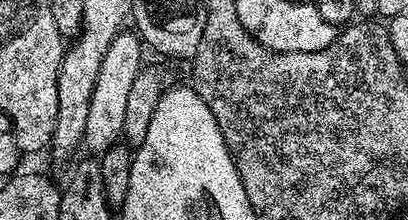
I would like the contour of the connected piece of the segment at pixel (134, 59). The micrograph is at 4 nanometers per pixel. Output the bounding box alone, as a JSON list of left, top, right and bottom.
[83,30,143,154]

